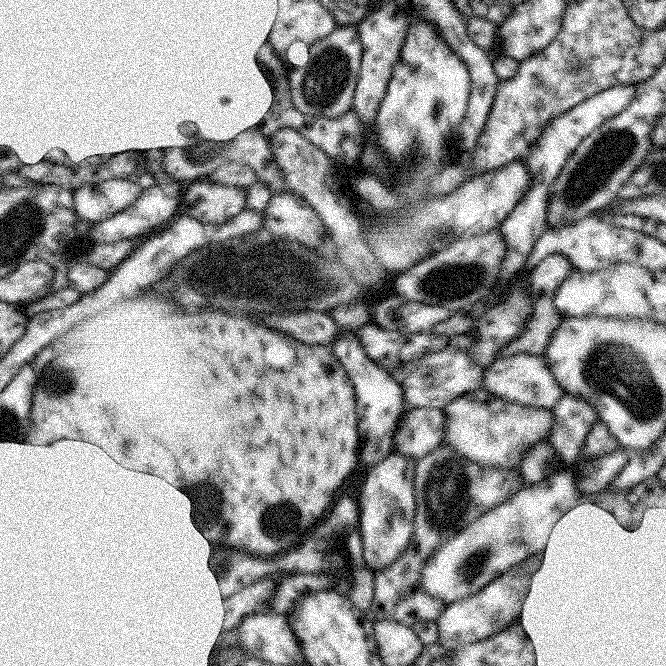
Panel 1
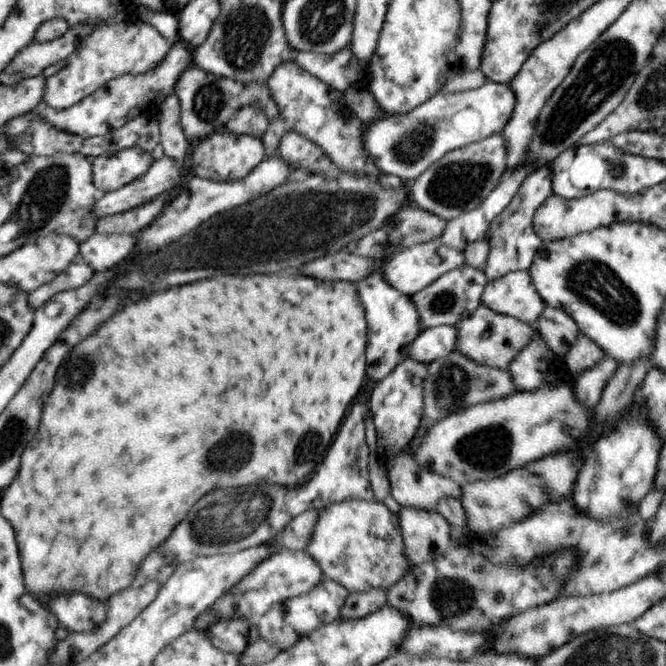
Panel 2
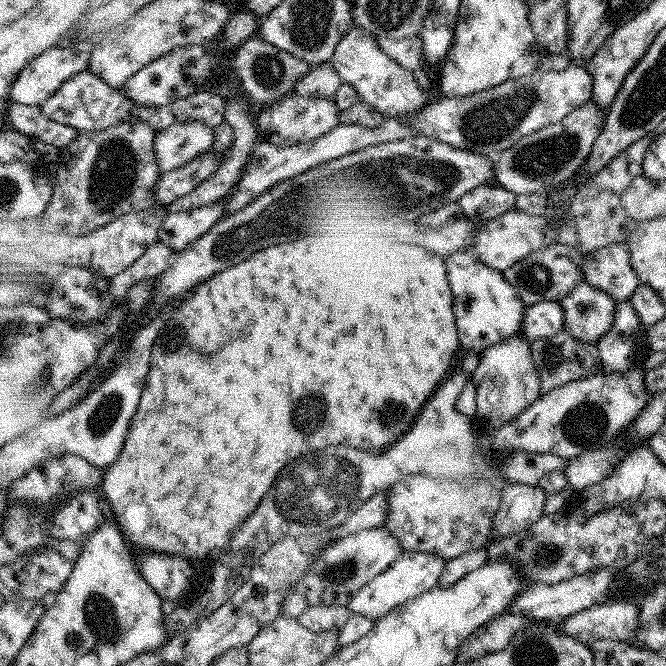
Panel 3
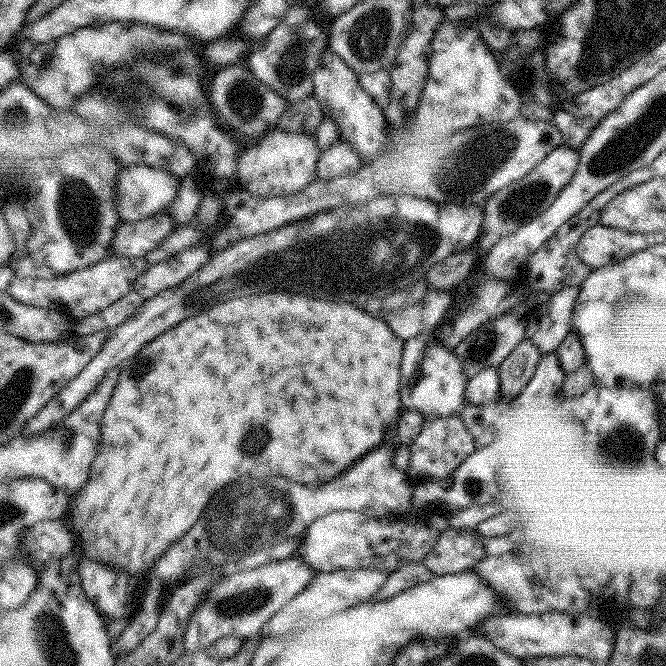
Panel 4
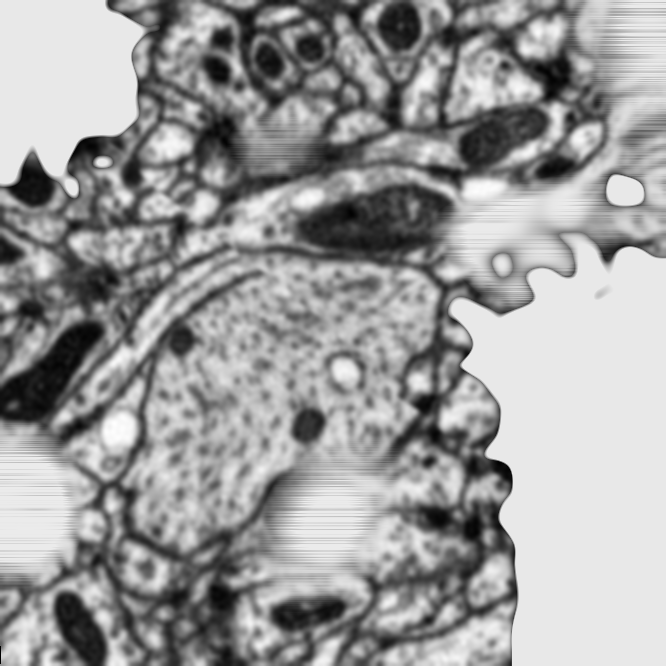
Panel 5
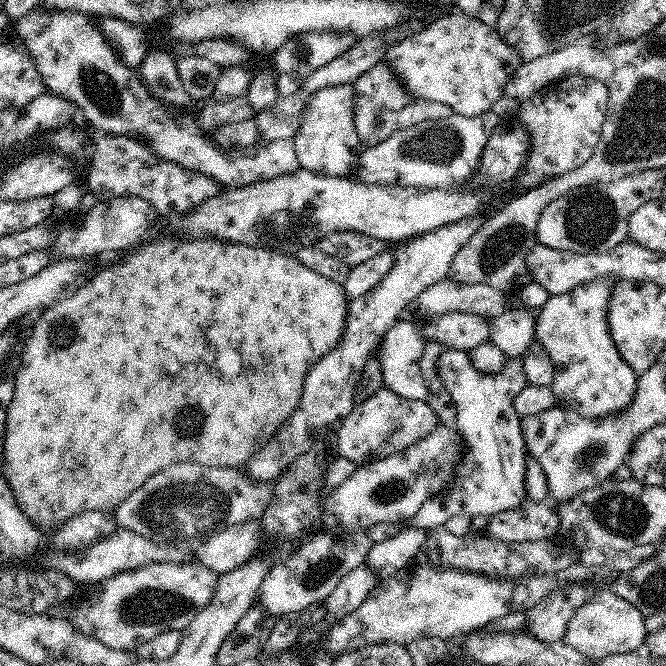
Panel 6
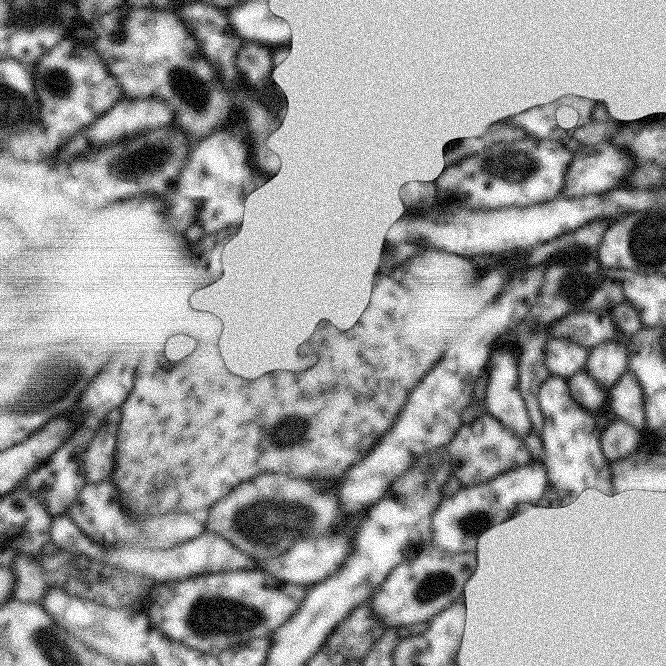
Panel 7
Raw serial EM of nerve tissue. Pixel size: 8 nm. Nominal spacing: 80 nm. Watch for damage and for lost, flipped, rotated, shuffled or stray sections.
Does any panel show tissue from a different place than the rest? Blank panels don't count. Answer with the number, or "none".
none

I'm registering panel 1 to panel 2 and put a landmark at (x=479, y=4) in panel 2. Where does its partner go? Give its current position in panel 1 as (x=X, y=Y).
(x=483, y=79)

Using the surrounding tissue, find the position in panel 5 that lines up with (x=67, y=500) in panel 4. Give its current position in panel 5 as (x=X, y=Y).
(x=105, y=486)

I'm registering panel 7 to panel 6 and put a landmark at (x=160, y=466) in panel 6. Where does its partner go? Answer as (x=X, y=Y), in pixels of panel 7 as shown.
(x=252, y=478)

